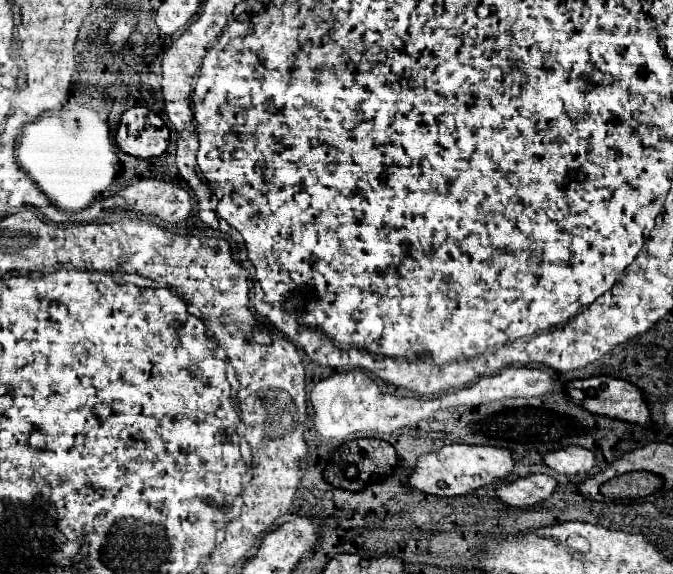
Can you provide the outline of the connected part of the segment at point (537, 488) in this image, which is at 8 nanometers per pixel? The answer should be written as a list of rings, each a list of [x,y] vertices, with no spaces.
[[[529,474],[515,482],[497,486],[497,496],[509,506],[525,508],[547,500],[555,490],[557,490],[555,478],[547,474]]]

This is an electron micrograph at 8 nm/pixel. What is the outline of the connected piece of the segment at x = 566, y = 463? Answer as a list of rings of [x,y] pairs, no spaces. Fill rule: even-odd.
[[[561,448],[561,450],[549,452],[545,456],[545,464],[551,466],[555,472],[561,472],[567,476],[583,476],[595,468],[597,458],[593,452],[585,448]]]

